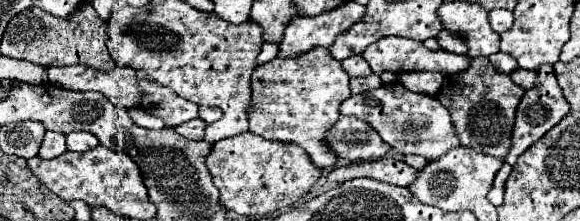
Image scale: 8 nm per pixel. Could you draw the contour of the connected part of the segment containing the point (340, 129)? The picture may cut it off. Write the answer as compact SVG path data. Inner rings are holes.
M354 117L338 119L338 123L328 131L328 145L348 161L372 161L390 151L390 145L384 143L370 125Z

